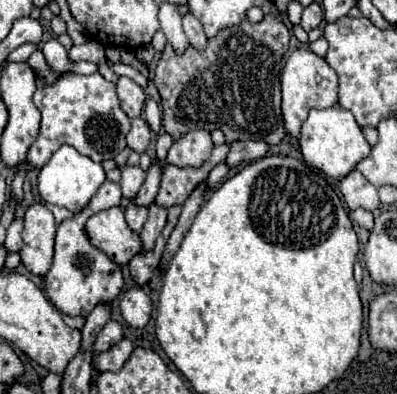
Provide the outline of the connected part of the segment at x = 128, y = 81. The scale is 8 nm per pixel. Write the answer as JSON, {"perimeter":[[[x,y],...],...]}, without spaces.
{"perimeter":[[[120,76],[116,88],[118,88],[118,98],[120,98],[120,108],[128,114],[128,118],[142,116],[144,102],[146,102],[146,94],[142,86],[138,86],[132,78]]]}

